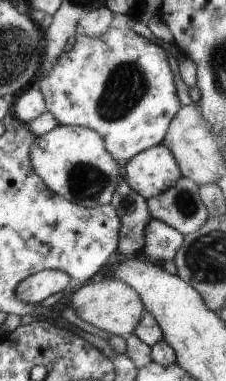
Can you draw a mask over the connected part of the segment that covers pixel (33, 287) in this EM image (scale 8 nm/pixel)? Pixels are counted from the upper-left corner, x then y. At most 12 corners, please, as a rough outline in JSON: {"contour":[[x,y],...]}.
{"contour":[[43,270],[18,285],[25,303],[68,289],[73,278],[64,271]]}

